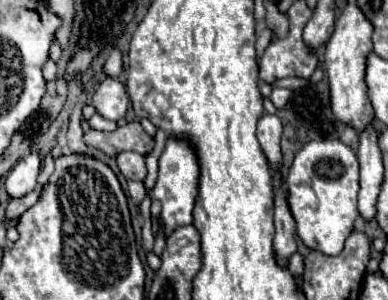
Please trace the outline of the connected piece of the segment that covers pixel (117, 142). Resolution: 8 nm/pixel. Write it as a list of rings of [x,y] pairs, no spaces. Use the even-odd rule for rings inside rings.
[[[137,120],[127,122],[125,126],[121,126],[113,132],[101,132],[101,130],[87,128],[85,142],[103,150],[107,156],[117,156],[119,152],[125,152],[125,150],[133,150],[133,152],[139,152],[145,156],[155,146],[155,138],[149,136]]]

